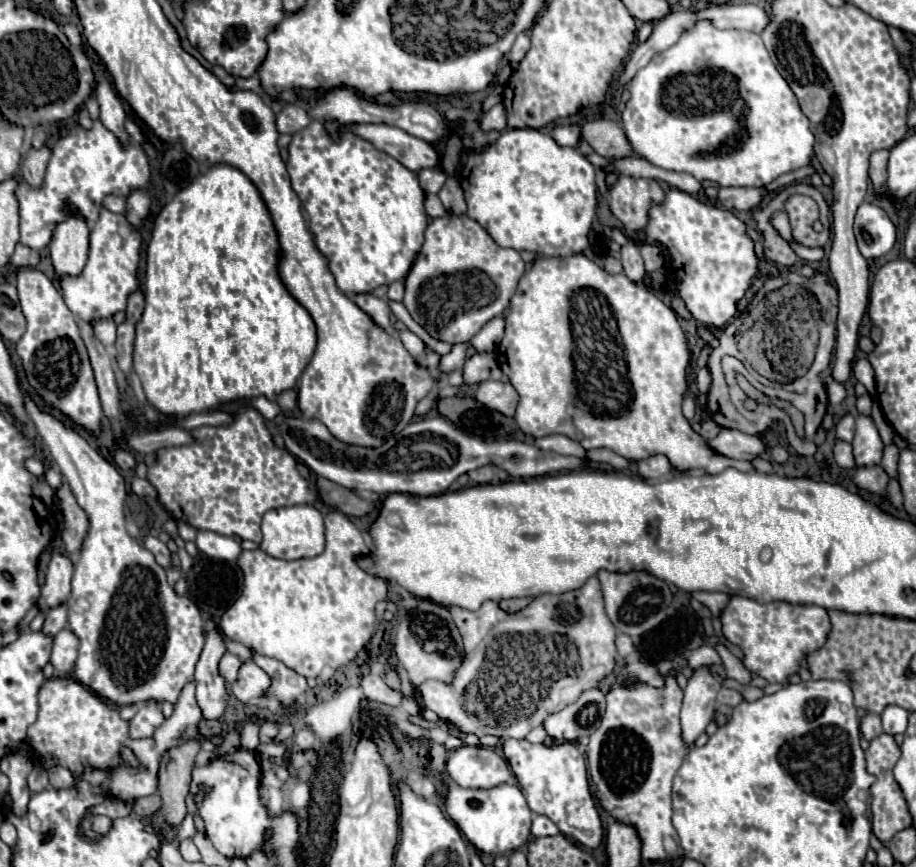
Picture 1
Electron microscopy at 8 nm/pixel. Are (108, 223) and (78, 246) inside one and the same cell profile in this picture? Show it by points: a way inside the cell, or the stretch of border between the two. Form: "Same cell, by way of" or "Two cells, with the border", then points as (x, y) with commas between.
Two cells, with the border (59, 277), (70, 278), (81, 275), (81, 272), (84, 270), (84, 267), (88, 262), (89, 240), (91, 231), (90, 227)

